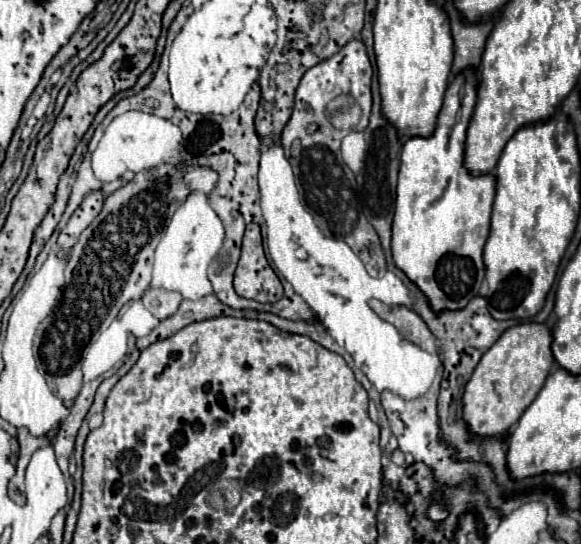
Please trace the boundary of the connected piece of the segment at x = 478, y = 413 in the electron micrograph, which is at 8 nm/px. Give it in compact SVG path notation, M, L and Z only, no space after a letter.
M527 322L507 328L501 338L483 354L463 394L463 418L471 432L475 432L479 438L509 432L513 422L517 422L523 410L535 400L545 378L555 366L551 342L553 336L547 324Z

